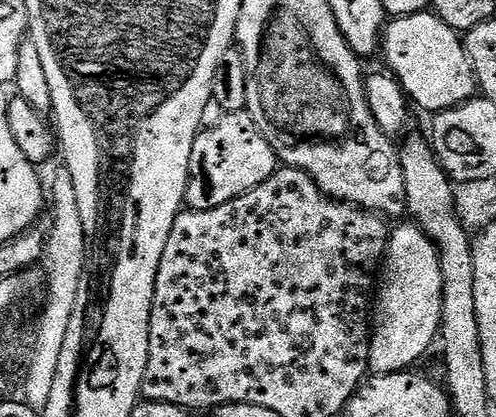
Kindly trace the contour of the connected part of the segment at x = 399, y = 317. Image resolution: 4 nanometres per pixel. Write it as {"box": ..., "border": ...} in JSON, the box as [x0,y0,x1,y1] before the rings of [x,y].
{"box":[368,222,442,375],"border":[[[407,222],[391,228],[388,250],[378,268],[368,340],[368,370],[374,375],[409,370],[434,347],[440,334],[442,265],[438,265],[436,247],[424,236],[423,229]]]}

